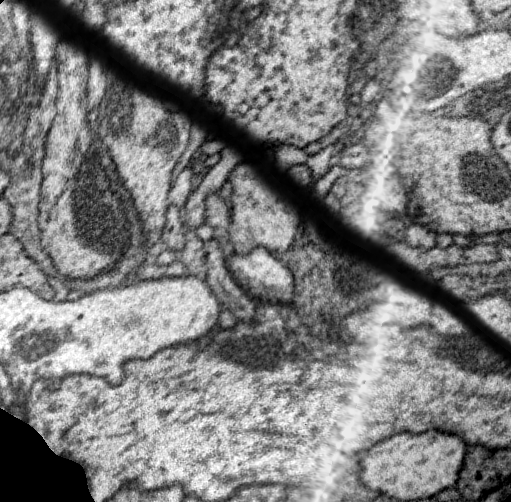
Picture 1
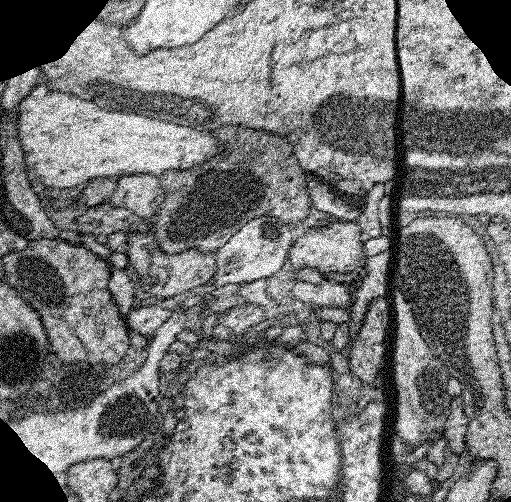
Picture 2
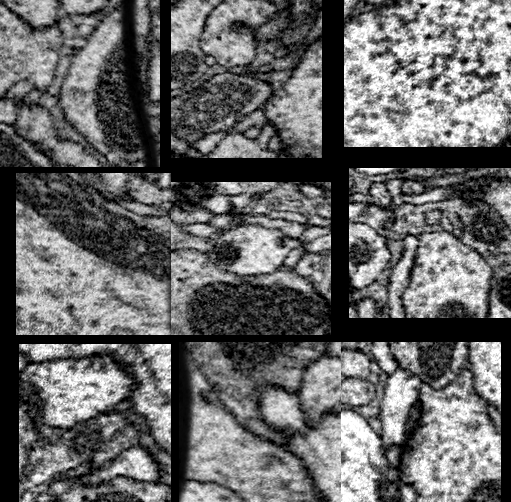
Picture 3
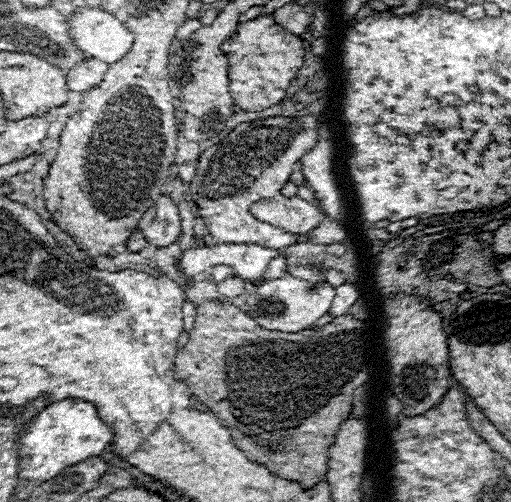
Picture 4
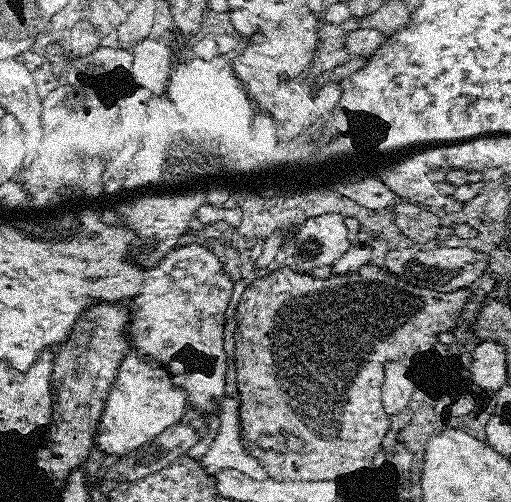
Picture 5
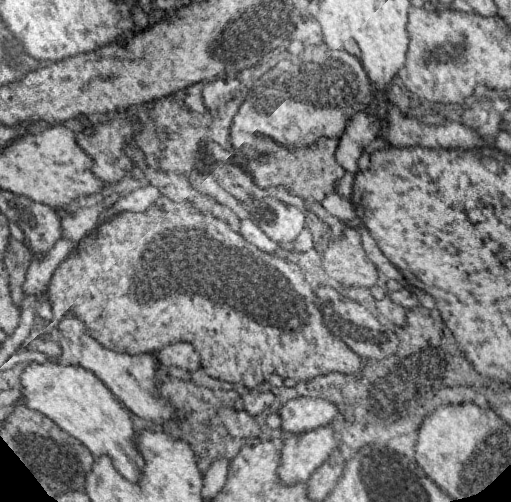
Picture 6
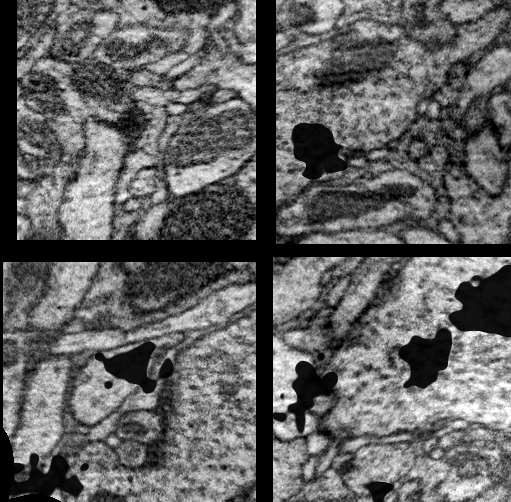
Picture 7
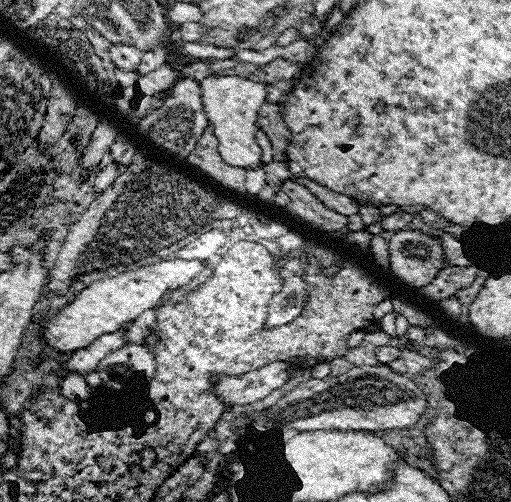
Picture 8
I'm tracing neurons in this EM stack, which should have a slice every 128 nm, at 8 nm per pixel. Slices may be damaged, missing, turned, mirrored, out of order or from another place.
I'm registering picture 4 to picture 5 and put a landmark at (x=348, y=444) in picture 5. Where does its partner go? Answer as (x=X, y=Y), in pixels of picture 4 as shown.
(x=289, y=466)

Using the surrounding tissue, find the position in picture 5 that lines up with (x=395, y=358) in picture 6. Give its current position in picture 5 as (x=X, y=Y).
(x=496, y=233)

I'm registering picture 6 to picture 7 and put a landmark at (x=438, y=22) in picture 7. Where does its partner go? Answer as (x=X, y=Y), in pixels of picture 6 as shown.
(x=346, y=336)

